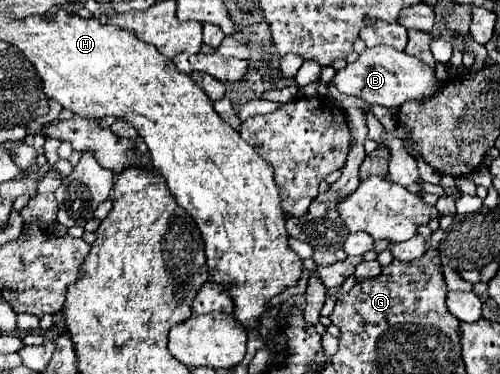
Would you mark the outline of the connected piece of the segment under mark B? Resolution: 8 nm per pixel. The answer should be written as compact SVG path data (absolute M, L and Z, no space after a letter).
M371 47L365 49L355 63L349 63L345 69L339 69L331 81L341 93L355 95L363 99L367 105L385 105L385 107L401 107L405 101L417 101L433 95L437 91L435 71L417 61L415 57L397 51L393 47Z

